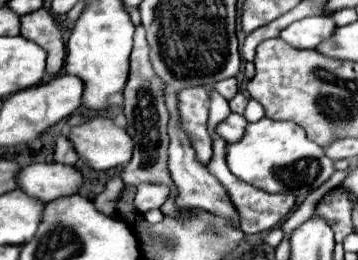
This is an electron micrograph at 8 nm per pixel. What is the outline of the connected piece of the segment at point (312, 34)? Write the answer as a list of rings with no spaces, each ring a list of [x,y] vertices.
[[[311,16],[293,22],[279,34],[279,38],[285,40],[289,46],[303,50],[303,48],[315,48],[321,40],[331,36],[333,30],[335,22],[331,20],[331,16]]]

